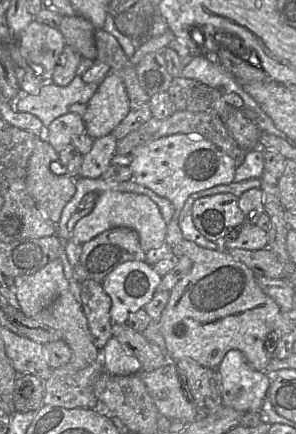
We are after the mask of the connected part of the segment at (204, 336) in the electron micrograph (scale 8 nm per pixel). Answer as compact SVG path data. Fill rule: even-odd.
M183 239L181 255L190 258L192 267L170 292L167 305L156 322L171 361L191 358L200 365L217 369L230 350L241 351L255 370L265 371L272 356L269 347L279 305L259 287L256 274L235 260L227 250L210 250Z

